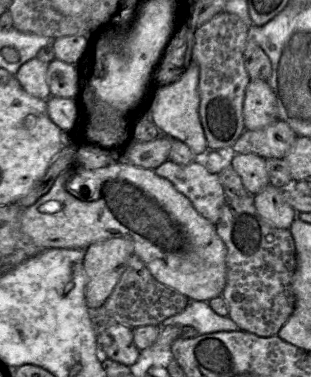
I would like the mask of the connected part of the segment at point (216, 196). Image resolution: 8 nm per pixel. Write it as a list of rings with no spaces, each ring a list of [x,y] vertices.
[[[204,155],[195,156],[197,160],[188,165],[180,165],[168,159],[154,172],[168,179],[191,201],[200,215],[216,225],[221,209],[227,203],[224,189],[218,175],[211,173],[202,162]]]

